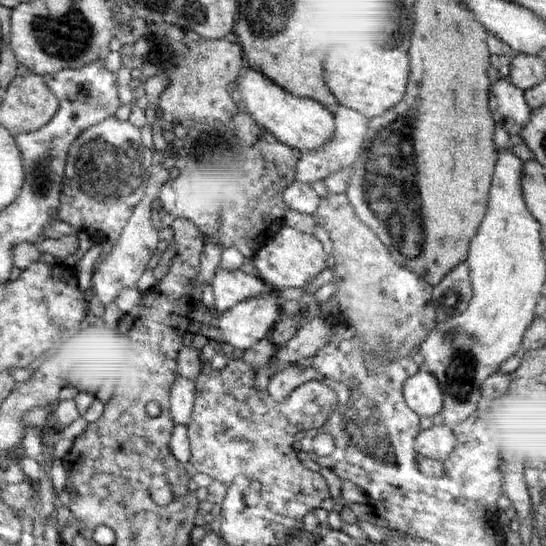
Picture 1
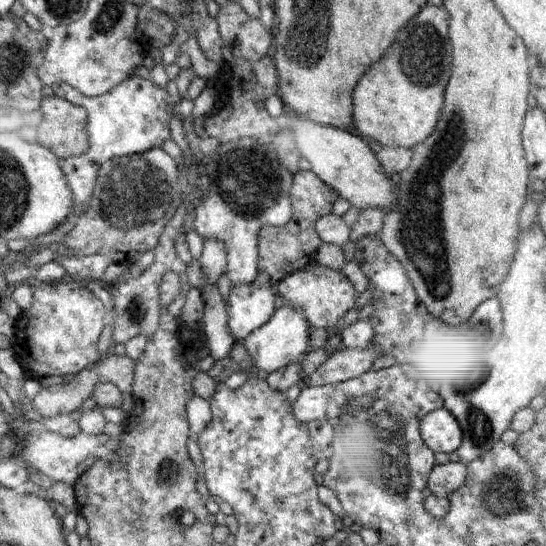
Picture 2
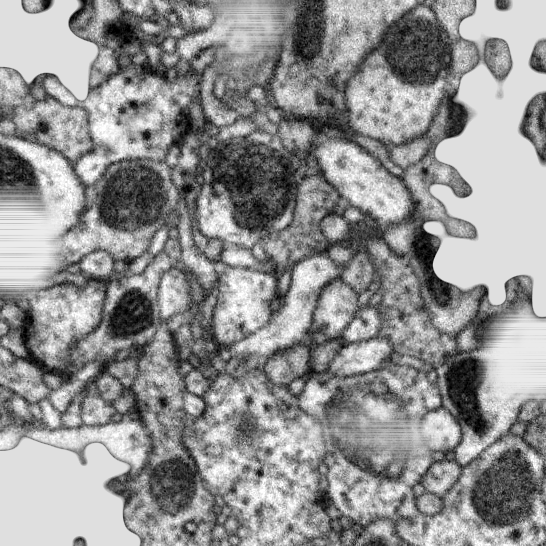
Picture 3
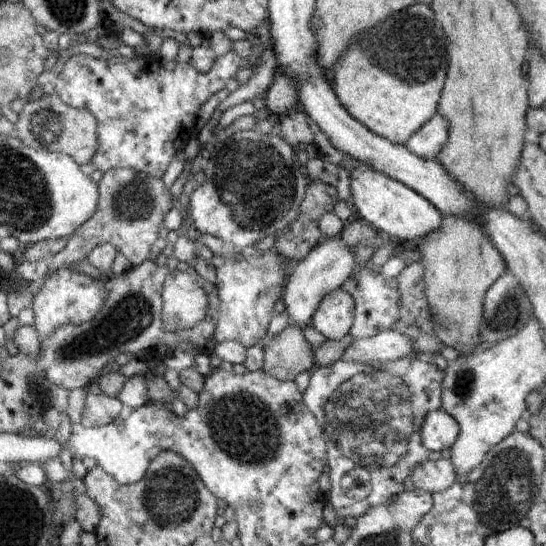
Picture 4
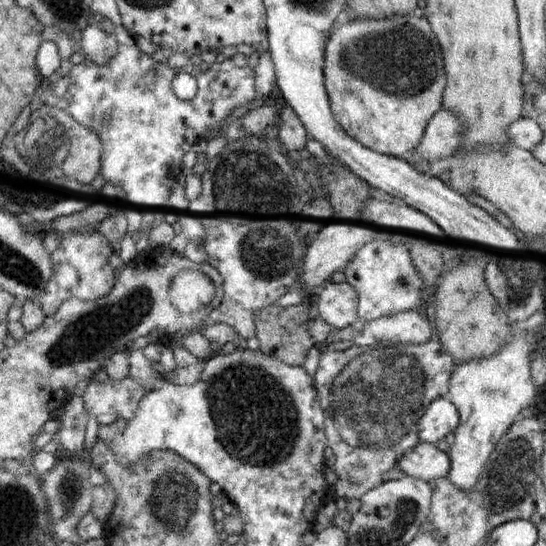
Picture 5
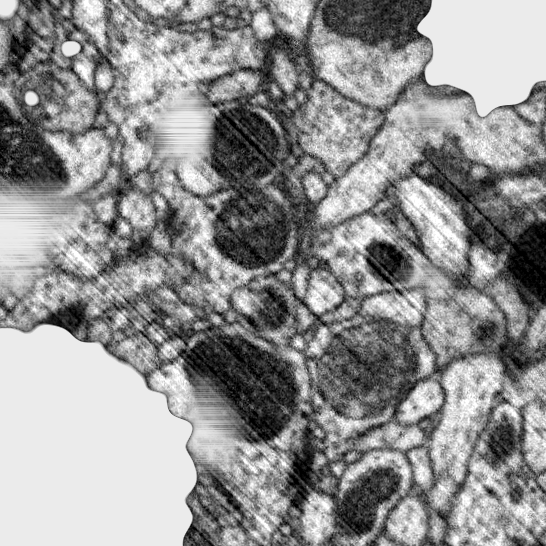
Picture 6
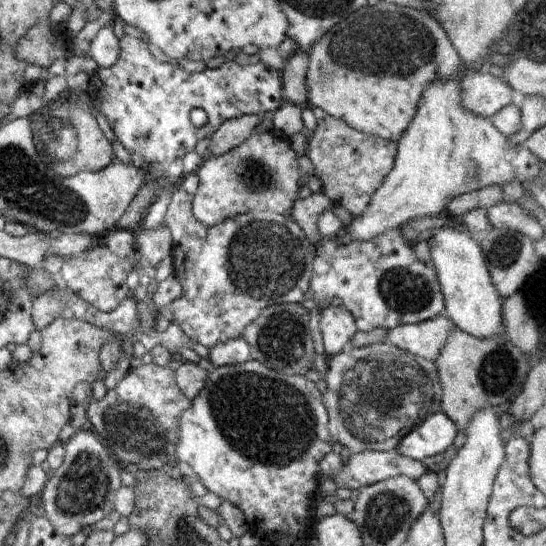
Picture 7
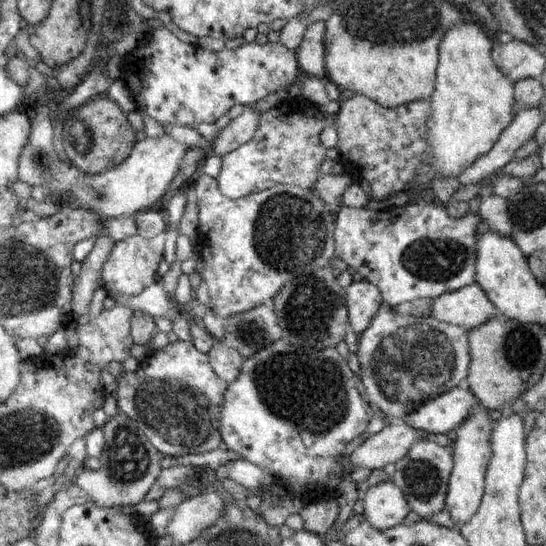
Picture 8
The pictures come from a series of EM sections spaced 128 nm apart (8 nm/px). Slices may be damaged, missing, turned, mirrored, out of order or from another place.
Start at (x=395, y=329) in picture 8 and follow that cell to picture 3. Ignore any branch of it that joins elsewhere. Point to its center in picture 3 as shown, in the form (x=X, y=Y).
(x=375, y=454)

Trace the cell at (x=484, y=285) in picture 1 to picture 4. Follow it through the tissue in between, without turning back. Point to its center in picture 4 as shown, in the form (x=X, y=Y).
(x=487, y=392)

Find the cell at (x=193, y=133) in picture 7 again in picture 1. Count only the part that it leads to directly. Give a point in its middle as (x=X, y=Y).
(x=88, y=95)

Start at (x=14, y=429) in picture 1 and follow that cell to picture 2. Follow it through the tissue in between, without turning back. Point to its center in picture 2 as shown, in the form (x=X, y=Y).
(x=62, y=399)

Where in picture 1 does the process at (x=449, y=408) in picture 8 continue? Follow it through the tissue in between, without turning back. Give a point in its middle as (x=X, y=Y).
(x=424, y=397)

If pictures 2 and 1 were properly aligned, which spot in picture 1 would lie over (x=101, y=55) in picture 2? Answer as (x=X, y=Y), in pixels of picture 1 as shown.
(x=62, y=34)

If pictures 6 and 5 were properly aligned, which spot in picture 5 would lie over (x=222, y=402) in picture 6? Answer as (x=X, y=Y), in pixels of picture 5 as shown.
(x=238, y=425)

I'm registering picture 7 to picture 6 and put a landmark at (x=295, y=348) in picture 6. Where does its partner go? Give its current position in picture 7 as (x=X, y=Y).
(x=309, y=381)

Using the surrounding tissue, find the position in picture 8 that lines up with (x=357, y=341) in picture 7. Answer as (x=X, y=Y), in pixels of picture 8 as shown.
(x=383, y=315)

